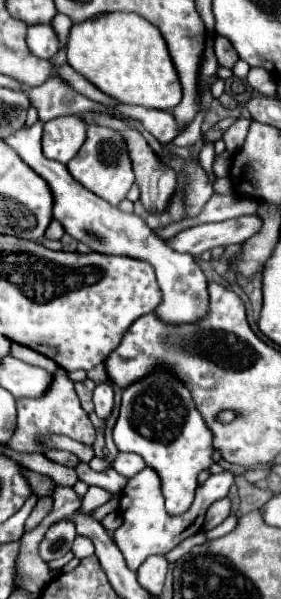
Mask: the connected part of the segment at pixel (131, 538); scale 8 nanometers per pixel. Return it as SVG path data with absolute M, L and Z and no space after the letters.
M146 467L138 475L134 475L128 481L128 485L122 489L120 511L122 511L124 523L122 523L120 529L116 529L116 545L122 551L128 567L132 571L136 571L146 557L150 557L150 555L166 555L180 541L184 541L186 537L202 531L204 515L206 515L208 507L212 505L212 501L218 501L218 499L226 497L228 495L228 487L234 483L234 475L230 475L230 481L228 481L228 475L230 475L230 472L210 475L206 479L206 483L198 487L196 499L194 499L192 507L184 515L169 515L165 512L164 497L162 497L162 491L160 491L160 479L158 479L156 471Z

